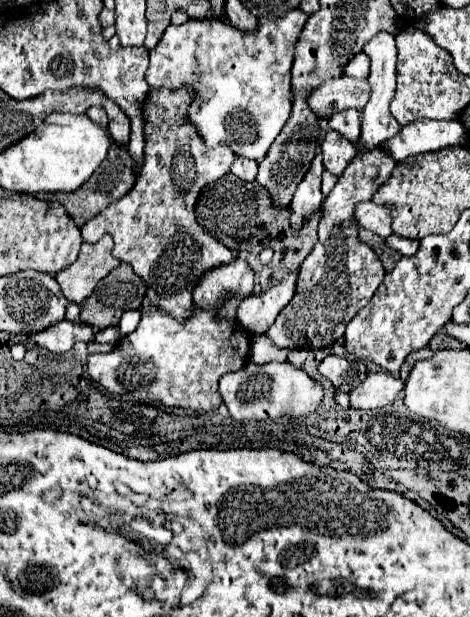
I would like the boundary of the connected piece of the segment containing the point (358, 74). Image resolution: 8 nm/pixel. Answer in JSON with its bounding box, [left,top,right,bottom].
[344,52,370,78]

